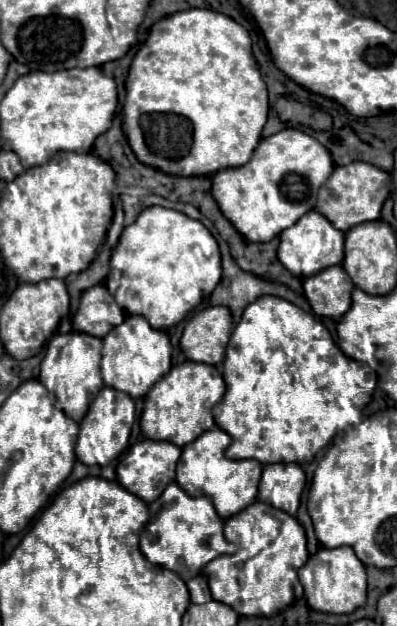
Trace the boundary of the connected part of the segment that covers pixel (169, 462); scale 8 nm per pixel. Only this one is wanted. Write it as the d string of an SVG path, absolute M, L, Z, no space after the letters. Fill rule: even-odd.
M151 439L139 441L119 461L119 465L117 465L117 479L119 479L119 483L127 491L131 491L133 495L137 495L145 503L151 503L151 501L155 501L163 493L163 489L167 487L167 483L175 481L175 465L177 465L179 455L181 455L181 449L175 447L173 443L151 441Z

